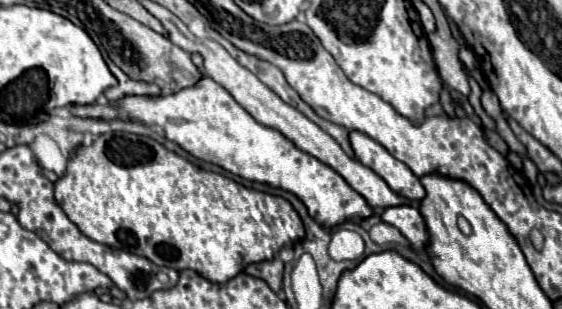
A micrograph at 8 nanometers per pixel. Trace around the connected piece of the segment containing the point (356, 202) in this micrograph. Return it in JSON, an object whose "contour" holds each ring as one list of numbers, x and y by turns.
{"contour":[[204,77,198,85,178,91,168,97,124,97,118,103,106,105,72,105,72,111,78,117,102,117,114,119,118,113,142,123,160,125,166,131,166,137,186,149,190,155,220,165,222,169,248,179,266,183,270,187,288,191,296,195,308,209,310,217,316,219,322,227,332,229,348,219,364,221,374,215,374,209,352,191,352,187,328,165,304,155,290,139,284,139,278,131,260,125,254,117,242,109,232,95,210,77]]}

